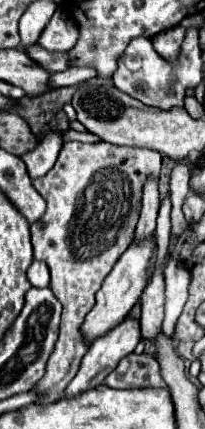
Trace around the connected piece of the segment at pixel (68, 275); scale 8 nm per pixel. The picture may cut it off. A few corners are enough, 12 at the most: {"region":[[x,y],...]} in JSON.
{"region":[[64,143],[30,225],[62,323],[36,405],[64,397],[84,315],[140,215],[152,149]]}

